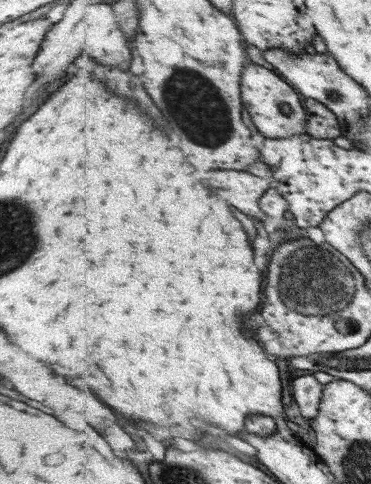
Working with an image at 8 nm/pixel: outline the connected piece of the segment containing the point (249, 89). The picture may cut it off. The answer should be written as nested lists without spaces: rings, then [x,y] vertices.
[[[252,61],[246,64],[243,96],[248,108],[252,110],[254,122],[268,138],[292,138],[299,134],[309,134],[309,112],[305,98],[278,72]]]

